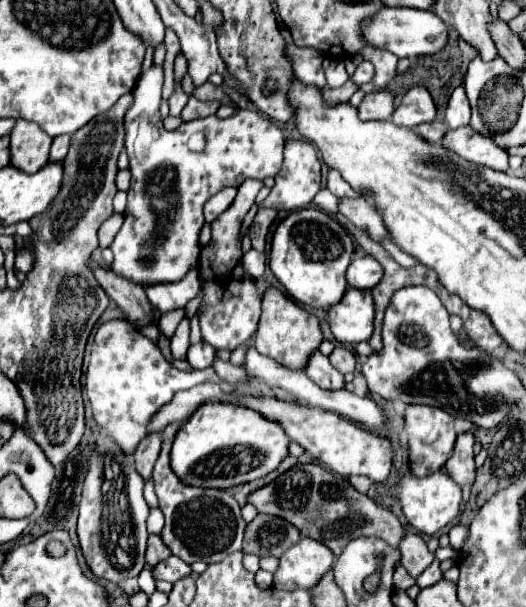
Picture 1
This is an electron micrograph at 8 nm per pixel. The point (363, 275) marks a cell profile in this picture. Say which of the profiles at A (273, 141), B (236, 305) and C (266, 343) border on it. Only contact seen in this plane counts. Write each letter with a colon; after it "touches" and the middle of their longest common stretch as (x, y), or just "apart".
A: apart
B: apart
C: apart

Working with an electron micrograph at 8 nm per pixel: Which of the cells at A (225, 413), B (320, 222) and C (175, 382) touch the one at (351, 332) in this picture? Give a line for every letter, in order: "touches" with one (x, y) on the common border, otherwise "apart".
A: apart
B: touches (339, 300)
C: apart

